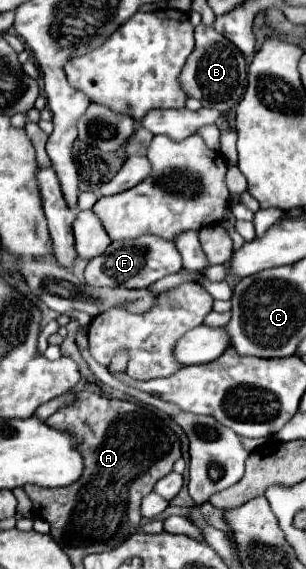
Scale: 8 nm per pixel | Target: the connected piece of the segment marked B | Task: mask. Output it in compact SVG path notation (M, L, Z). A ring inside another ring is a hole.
M196 26L196 48L188 56L184 70L178 78L180 88L186 92L186 96L200 100L206 108L214 108L218 112L226 112L232 106L238 104L238 100L244 96L246 90L246 60L242 52L226 40L222 34L218 34L212 26ZM240 66L242 66L242 80L240 80Z

